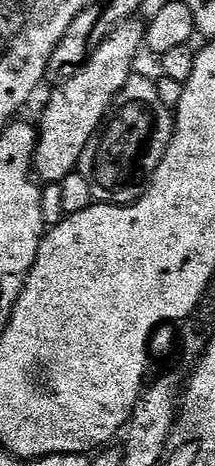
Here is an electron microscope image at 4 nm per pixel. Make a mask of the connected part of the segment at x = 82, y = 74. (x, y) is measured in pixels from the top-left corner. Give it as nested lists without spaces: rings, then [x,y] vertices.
[[[137,18],[123,21],[92,52],[89,61],[70,80],[52,89],[53,97],[46,102],[41,112],[37,148],[33,152],[36,175],[45,184],[60,184],[67,174],[78,171],[83,146],[91,142],[91,134],[95,134],[109,103],[119,94],[119,90],[123,90],[129,77],[134,75],[133,59],[137,51],[142,51],[145,42],[146,25],[139,21]]]

